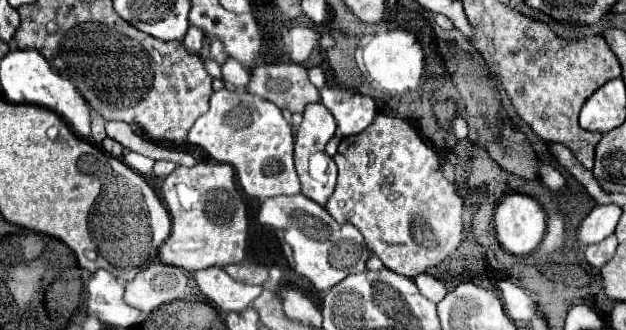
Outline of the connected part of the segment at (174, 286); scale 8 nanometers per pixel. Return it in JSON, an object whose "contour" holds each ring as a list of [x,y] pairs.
{"contour":[[[155,260],[127,284],[125,302],[145,314],[151,314],[161,304],[181,300],[187,284],[189,276],[185,270]]]}

